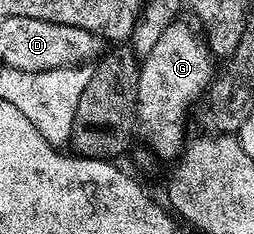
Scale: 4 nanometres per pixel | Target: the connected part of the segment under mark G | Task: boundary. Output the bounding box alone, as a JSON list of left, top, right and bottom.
[137,20,215,161]

